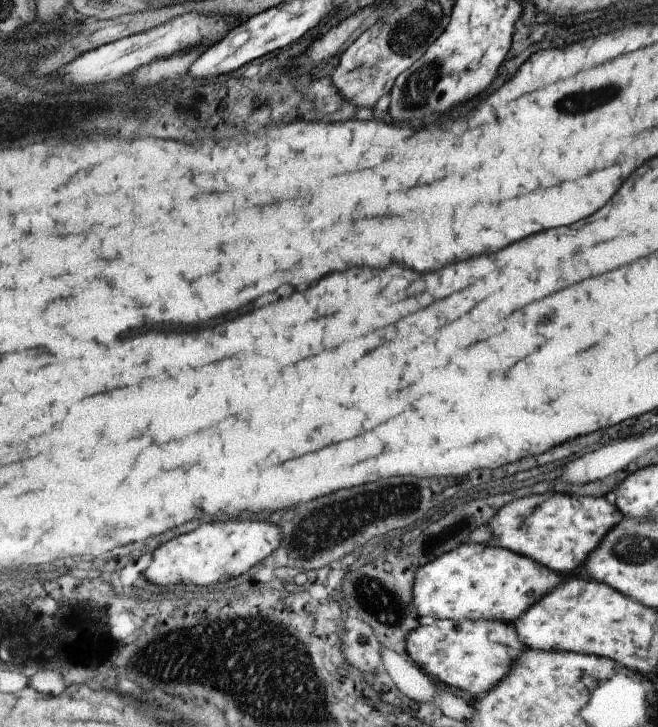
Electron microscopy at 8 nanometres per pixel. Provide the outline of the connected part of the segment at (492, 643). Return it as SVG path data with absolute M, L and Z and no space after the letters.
M438 619L432 624L419 626L414 632L410 633L408 636L407 642L407 651L408 654L412 657L412 660L417 662L417 666L424 668L427 672L426 674L430 676L436 676L442 684L450 686L450 688L460 688L468 694L478 694L479 692L488 692L490 689L493 689L497 684L500 684L501 680L504 680L504 677L507 675L515 660L527 649L527 646L519 639L519 634L516 632L516 628L512 623L507 623L506 621L498 620L480 620L472 622L472 620L464 620L464 622L452 622L452 620L442 620Z

